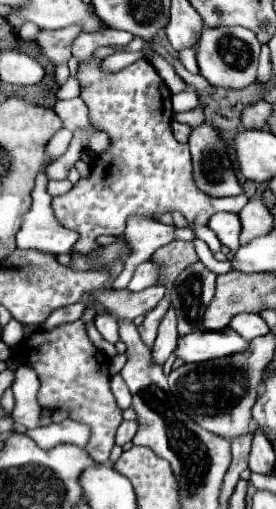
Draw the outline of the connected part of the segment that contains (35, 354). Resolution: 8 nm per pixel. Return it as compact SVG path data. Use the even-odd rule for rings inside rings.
M82 320L59 325L50 331L37 330L27 339L27 350L29 360L27 352L24 352L22 362L31 366L39 376L39 406L49 410L67 410L71 420L87 424L91 428L91 438L85 450L95 462L105 464L115 444L115 432L123 422L121 408L117 406L109 386L109 358L89 340Z

